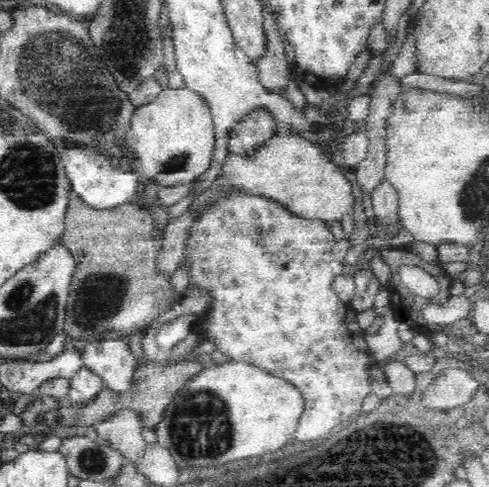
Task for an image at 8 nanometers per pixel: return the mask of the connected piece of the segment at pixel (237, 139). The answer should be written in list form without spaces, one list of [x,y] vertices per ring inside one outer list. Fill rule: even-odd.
[[[262,106],[247,110],[228,130],[227,150],[248,151],[276,134],[278,121]]]

